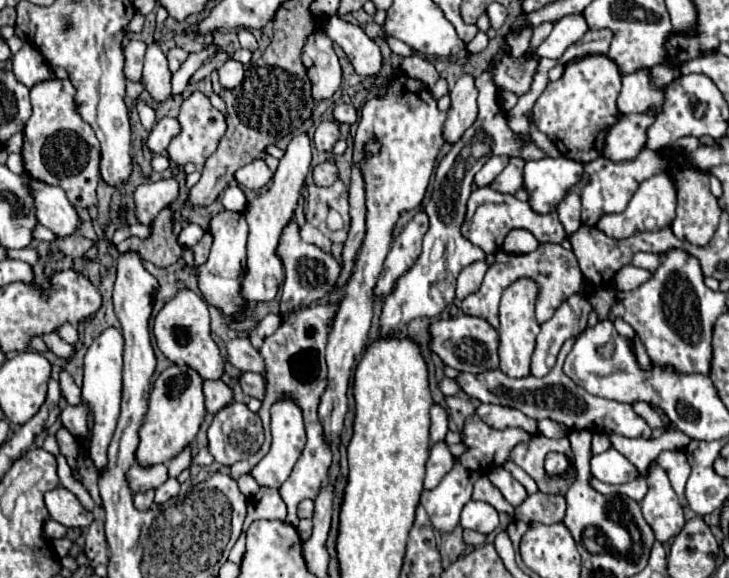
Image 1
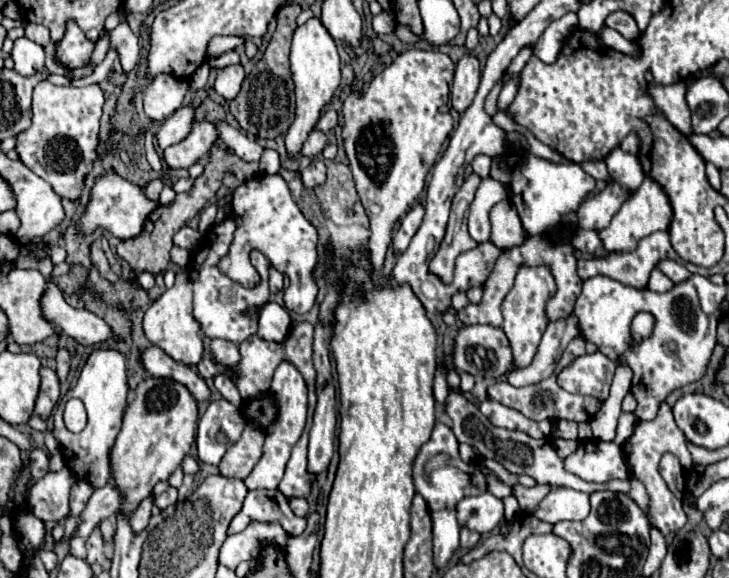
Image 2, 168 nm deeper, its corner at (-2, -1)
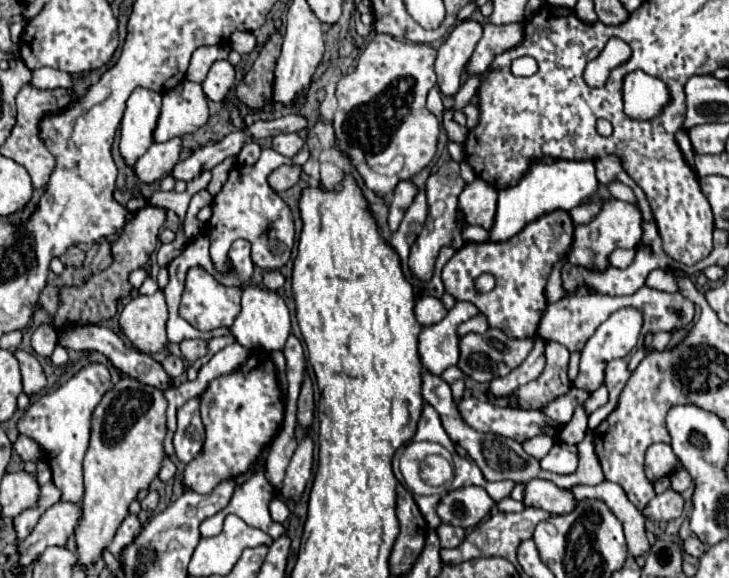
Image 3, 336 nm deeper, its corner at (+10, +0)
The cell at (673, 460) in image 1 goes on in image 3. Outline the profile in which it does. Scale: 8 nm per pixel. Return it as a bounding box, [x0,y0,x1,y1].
[646,443,678,483]

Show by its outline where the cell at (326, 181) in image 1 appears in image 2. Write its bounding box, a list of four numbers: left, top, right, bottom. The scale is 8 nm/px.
[300,158,326,188]

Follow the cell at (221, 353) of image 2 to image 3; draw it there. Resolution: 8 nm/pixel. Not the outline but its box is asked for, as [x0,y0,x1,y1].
[180,339,208,363]

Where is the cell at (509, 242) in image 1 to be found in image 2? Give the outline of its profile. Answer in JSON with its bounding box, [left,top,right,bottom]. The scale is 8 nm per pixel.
[490,198,526,250]

